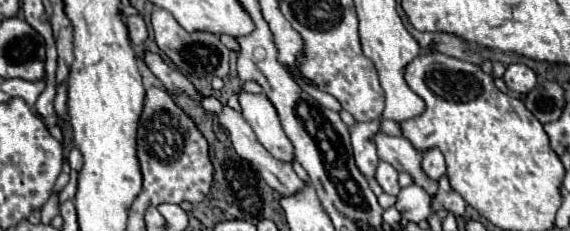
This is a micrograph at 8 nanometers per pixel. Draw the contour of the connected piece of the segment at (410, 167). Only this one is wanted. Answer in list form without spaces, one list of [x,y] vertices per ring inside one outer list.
[[[379,133],[373,137],[375,145],[377,145],[377,153],[379,159],[391,163],[397,171],[403,171],[407,175],[411,175],[413,183],[423,187],[431,197],[437,195],[437,187],[439,183],[435,179],[431,179],[423,167],[421,167],[421,151],[413,147],[413,143],[409,143],[409,139],[405,137],[389,137],[385,133]]]

